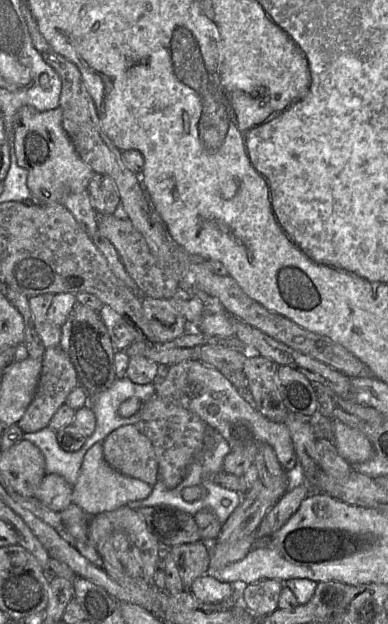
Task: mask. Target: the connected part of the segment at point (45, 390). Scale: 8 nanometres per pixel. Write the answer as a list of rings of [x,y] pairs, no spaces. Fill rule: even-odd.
[[[60,346],[46,348],[36,392],[24,415],[16,425],[23,433],[33,433],[48,427],[55,412],[66,403],[68,395],[77,386],[77,374],[68,353]]]

